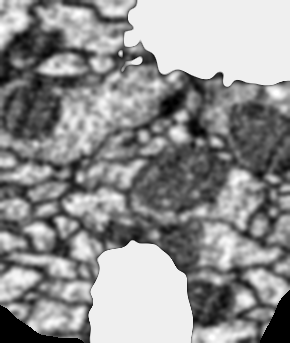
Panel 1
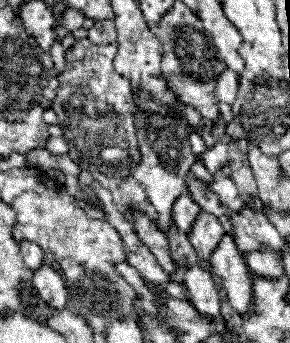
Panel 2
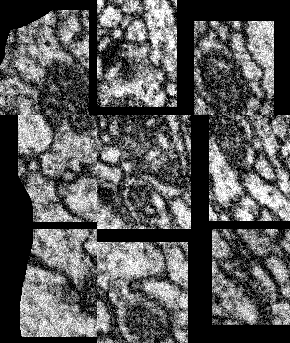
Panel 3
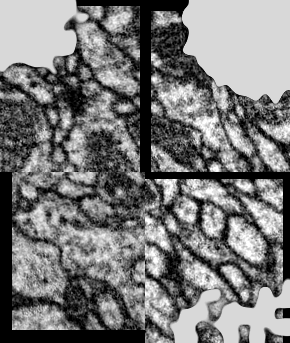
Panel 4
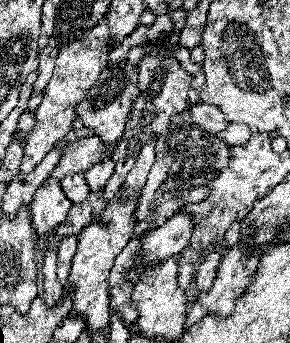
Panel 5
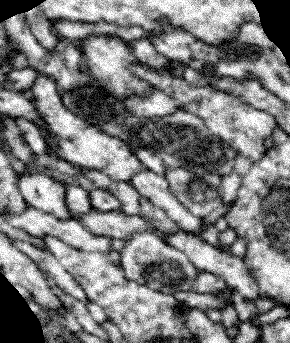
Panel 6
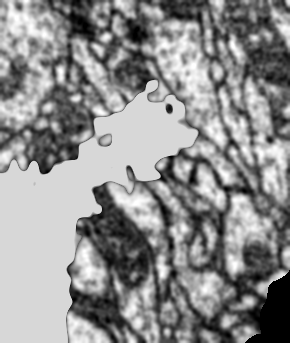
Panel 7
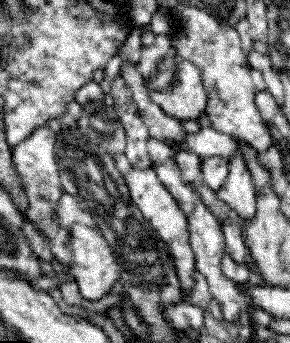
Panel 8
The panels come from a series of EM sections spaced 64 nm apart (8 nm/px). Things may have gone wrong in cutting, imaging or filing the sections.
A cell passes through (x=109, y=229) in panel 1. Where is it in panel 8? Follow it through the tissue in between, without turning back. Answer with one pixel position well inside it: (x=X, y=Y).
(x=176, y=84)

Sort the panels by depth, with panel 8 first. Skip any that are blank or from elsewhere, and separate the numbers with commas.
8, 7, 6, 5, 4, 3, 2, 1

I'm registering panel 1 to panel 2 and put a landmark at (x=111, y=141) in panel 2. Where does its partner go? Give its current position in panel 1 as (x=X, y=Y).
(x=168, y=190)

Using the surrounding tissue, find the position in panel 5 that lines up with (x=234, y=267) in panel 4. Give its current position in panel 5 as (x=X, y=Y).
(x=64, y=242)

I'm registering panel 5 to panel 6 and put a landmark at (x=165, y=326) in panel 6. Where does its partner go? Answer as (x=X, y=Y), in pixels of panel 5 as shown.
(x=94, y=34)

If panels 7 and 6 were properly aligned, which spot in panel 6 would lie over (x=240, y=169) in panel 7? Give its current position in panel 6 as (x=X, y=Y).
(x=34, y=238)

